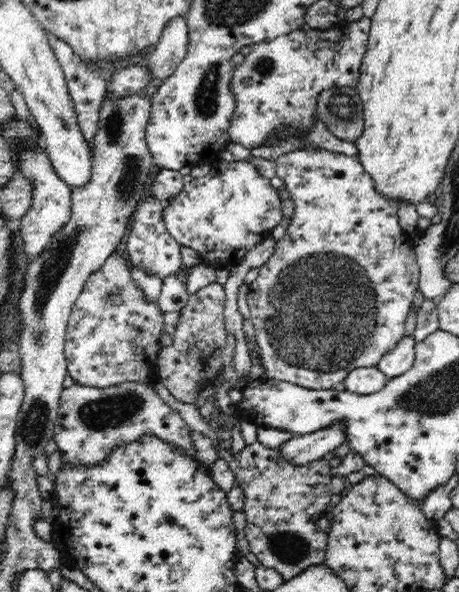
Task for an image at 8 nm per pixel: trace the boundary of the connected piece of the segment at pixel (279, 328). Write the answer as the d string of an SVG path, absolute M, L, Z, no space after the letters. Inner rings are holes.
M296 149L288 152L275 161L278 178L285 184L285 189L294 203L294 211L290 218L286 234L280 242L276 242L274 254L266 264L259 268L259 274L249 284L248 305L250 319L255 328L255 340L261 355L264 376L282 382L289 382L312 390L330 390L345 376L358 368L377 368L383 356L390 352L404 336L404 323L410 310L419 282L419 265L410 235L399 224L396 203L388 203L382 195L376 193L372 177L364 171L356 156L339 154L325 149Z

